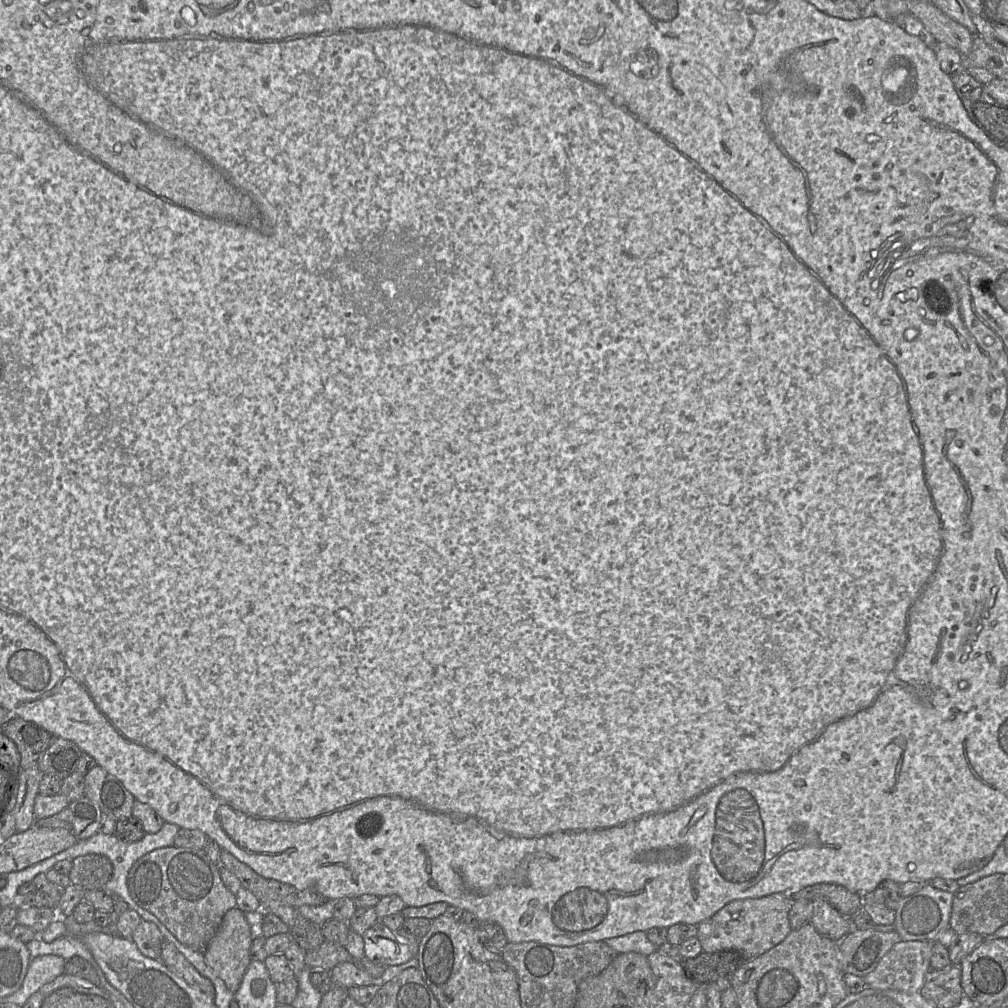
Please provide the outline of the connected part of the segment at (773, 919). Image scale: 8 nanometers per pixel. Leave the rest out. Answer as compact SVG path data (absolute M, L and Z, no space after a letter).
M771 894L731 901L711 918L697 925L697 938L703 951L736 950L744 960L751 960L767 952L792 931L789 920L791 902L790 894Z

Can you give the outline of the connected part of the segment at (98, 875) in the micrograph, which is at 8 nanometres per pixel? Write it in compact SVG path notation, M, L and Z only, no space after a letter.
M87 853L72 860L69 873L71 884L84 892L103 890L113 875L111 861L98 853Z

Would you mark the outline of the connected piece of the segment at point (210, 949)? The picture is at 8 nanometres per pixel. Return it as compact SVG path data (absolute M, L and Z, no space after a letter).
M235 907L224 914L203 953L206 964L233 994L239 989L251 962L251 944L252 936L245 914Z

